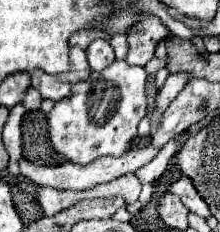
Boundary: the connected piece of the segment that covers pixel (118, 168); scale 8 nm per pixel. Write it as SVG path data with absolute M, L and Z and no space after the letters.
M146 145L142 149L126 151L126 155L122 155L122 157L96 159L94 163L90 163L86 167L78 167L78 163L62 163L62 165L56 165L56 167L46 167L46 165L36 165L36 163L28 163L26 159L20 159L20 175L28 177L36 185L46 185L46 187L54 187L54 189L90 189L94 185L108 183L108 181L118 179L118 177L122 177L126 173L138 171L142 165L152 161L158 155L158 151L160 149L156 149L152 145Z

